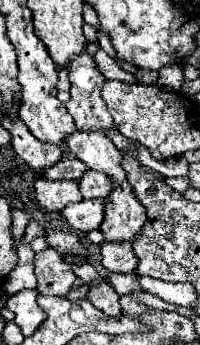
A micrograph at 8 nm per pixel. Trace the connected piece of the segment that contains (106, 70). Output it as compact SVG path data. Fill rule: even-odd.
M98 49L98 51L94 53L94 61L96 61L96 65L98 65L98 71L100 71L106 79L120 79L120 81L130 83L130 85L138 83L138 79L136 79L132 73L126 73L124 69L120 69L104 49Z

